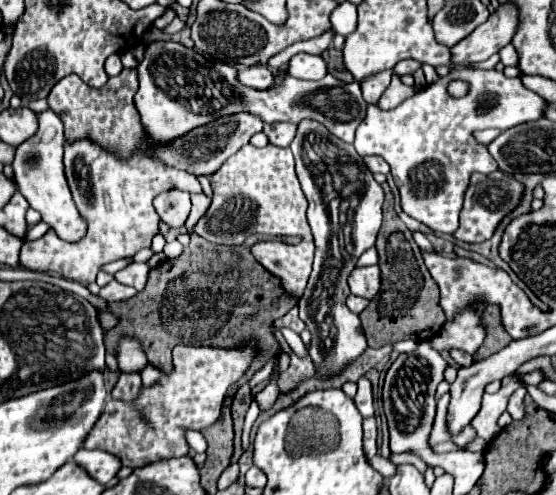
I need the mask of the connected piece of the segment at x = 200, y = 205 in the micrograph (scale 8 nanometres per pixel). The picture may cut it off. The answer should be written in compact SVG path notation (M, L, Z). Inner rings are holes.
M204 192L192 194L192 210L190 210L190 216L188 216L188 220L186 220L188 232L192 232L194 224L204 216L204 212L208 210L208 206L210 206L210 198L208 198Z

